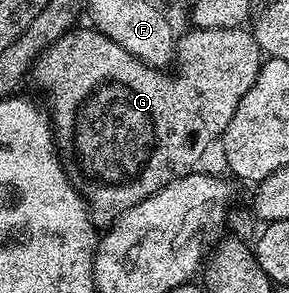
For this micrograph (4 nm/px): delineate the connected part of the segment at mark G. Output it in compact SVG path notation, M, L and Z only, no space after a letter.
M194 27L191 33L181 34L176 50L178 77L169 77L169 72L145 65L95 28L82 28L71 29L45 49L34 61L32 78L46 92L45 104L62 168L86 202L95 226L110 227L124 211L197 166L194 164L205 155L206 148L225 133L240 99L256 83L264 54L249 28Z

